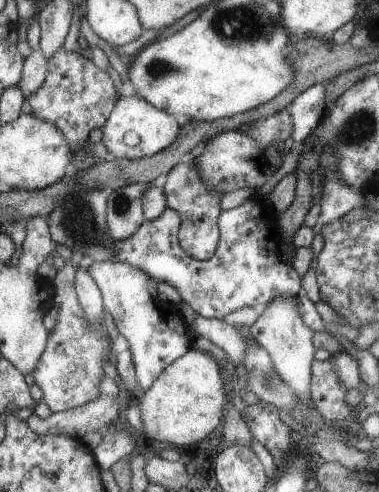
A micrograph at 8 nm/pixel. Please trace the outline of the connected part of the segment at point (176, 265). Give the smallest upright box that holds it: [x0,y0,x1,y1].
[50,190,302,319]

